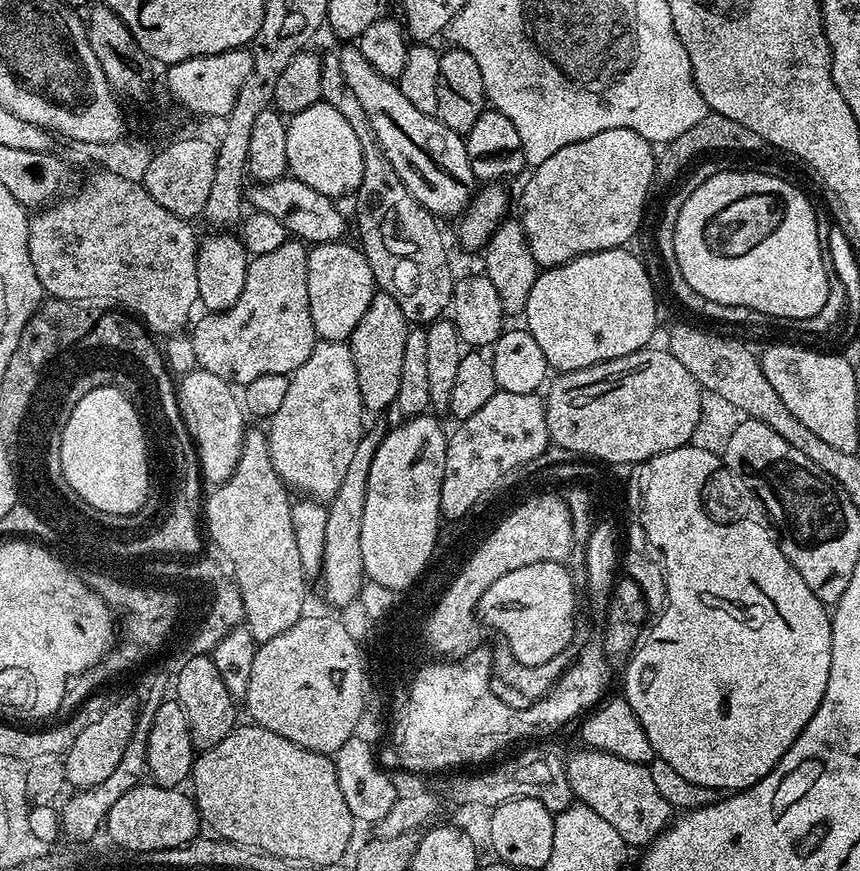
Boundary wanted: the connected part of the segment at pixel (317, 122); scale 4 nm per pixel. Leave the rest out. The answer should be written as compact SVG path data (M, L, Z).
M323 102L291 113L287 125L286 162L290 175L298 182L306 182L306 186L314 186L318 194L351 197L362 182L362 146L358 146L354 126L350 126L334 106Z

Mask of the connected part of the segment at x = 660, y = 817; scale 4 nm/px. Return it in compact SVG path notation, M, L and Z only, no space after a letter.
M581 747L579 751L566 760L573 797L606 818L628 846L651 844L672 823L674 810L666 798L654 790L654 778L650 778L648 765L626 762L626 758L618 758L593 748Z

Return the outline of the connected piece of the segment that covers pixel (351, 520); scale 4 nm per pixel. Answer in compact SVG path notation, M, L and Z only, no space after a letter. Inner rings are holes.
M369 427L360 437L358 446L350 461L350 467L346 469L346 475L342 478L342 486L338 486L338 494L327 501L328 517L326 518L326 550L324 551L324 596L336 608L344 608L347 604L355 605L360 595L360 589L366 581L364 567L362 566L362 514L366 514L366 486L370 478L370 464L374 462L374 456L378 454L380 443L384 441L385 429Z

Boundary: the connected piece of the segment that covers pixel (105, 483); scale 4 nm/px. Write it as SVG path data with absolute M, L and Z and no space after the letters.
M117 388L90 390L90 394L86 394L82 402L74 406L64 427L64 433L60 436L61 474L84 501L100 511L105 511L106 514L131 516L146 503L150 495L150 444L144 441L144 428L140 425L140 416L136 411L137 405Z

